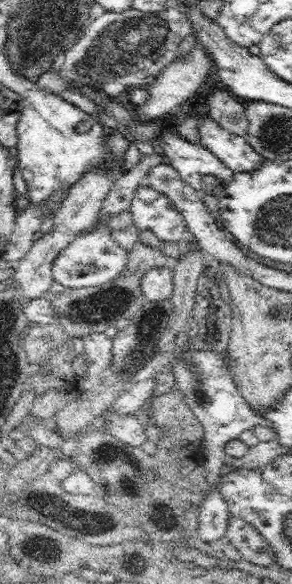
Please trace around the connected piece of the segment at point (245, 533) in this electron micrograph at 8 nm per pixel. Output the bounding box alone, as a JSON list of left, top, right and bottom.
[226,518,276,567]

